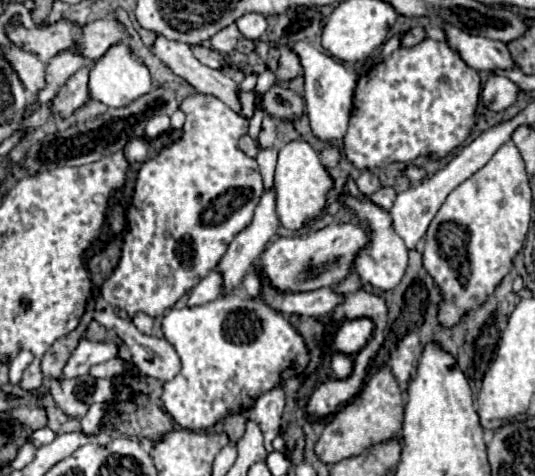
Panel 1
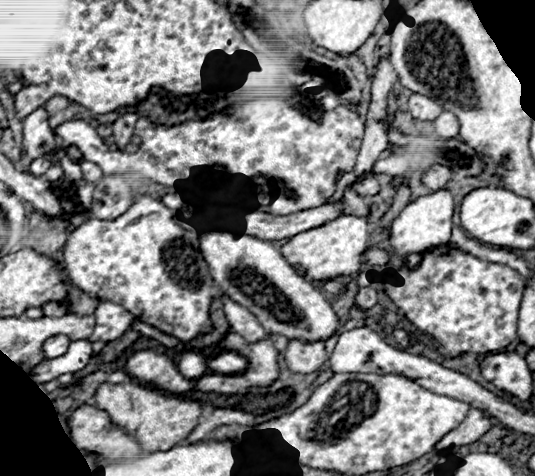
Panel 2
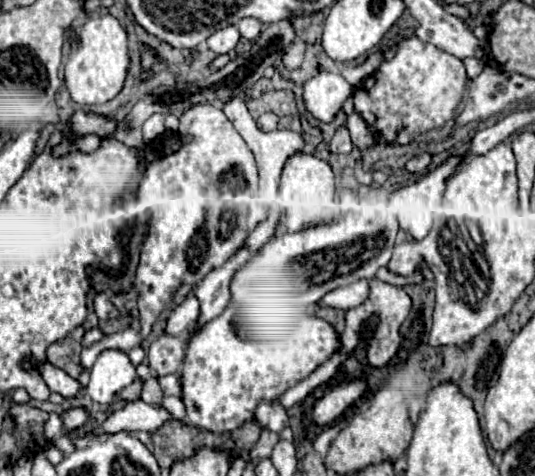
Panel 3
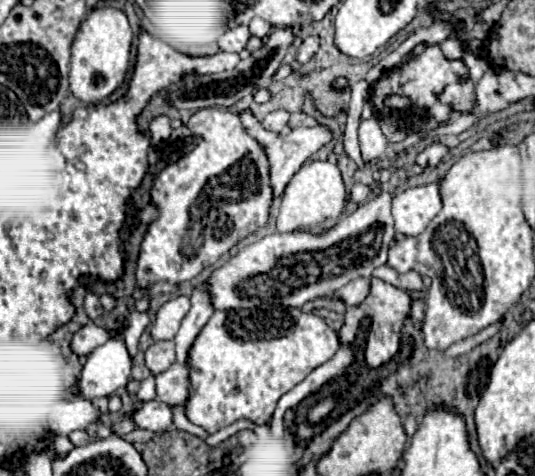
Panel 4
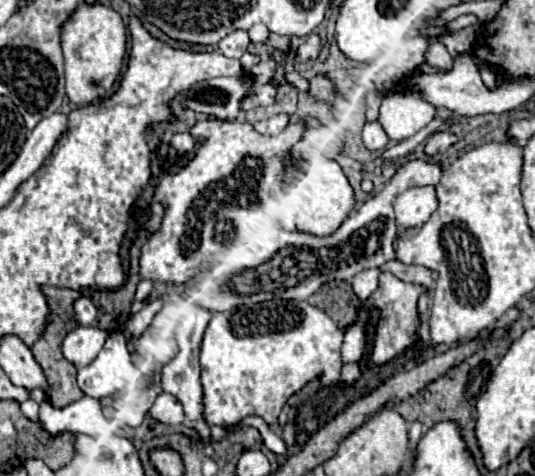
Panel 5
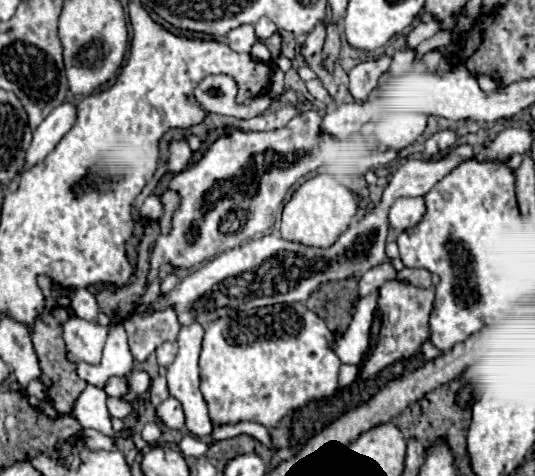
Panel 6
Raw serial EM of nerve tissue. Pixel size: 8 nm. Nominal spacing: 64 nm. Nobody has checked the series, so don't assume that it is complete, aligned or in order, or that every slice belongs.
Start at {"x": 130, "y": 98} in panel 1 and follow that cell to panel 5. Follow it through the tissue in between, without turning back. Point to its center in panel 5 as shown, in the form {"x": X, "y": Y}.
{"x": 94, "y": 43}

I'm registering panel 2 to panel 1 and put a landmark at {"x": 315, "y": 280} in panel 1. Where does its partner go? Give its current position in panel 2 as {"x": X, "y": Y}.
{"x": 253, "y": 300}

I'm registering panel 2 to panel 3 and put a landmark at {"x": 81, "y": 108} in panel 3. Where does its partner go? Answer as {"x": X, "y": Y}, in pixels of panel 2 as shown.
{"x": 296, "y": 18}

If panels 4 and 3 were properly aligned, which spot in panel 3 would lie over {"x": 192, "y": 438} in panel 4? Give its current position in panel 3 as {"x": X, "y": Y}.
{"x": 199, "y": 437}

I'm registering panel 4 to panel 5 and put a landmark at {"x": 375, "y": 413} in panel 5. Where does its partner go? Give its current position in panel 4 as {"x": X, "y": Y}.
{"x": 372, "y": 418}

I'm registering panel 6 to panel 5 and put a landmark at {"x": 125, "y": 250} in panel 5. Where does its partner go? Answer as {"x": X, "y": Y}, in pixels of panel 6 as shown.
{"x": 128, "y": 245}

